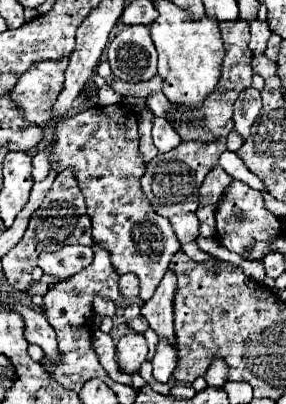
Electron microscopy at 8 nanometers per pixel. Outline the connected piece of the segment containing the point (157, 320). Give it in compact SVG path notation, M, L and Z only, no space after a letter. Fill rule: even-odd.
M167 271L161 279L155 295L141 307L141 315L147 319L149 327L157 333L157 337L169 337L173 345L177 345L175 329L173 329L173 295L177 291L177 277L173 271Z

